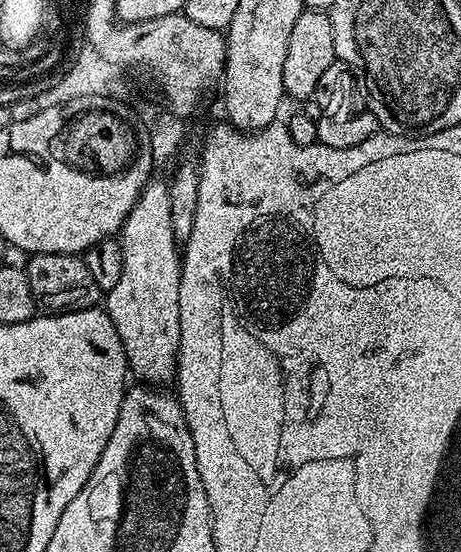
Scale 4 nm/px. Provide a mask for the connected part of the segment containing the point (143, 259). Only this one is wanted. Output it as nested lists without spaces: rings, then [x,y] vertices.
[[[151,181],[147,183],[146,188],[140,193],[136,205],[130,211],[130,216],[122,224],[120,232],[120,242],[122,252],[124,253],[124,273],[120,273],[120,281],[116,281],[116,289],[105,292],[104,309],[110,315],[112,325],[116,325],[116,333],[122,342],[122,348],[126,354],[126,362],[129,370],[139,375],[141,382],[146,385],[166,385],[162,383],[173,384],[178,370],[178,350],[180,349],[180,277],[182,276],[182,256],[180,254],[180,244],[176,233],[172,233],[172,201],[170,200],[170,189],[165,182],[157,183]]]

